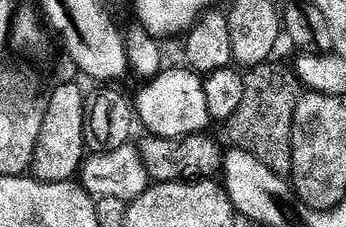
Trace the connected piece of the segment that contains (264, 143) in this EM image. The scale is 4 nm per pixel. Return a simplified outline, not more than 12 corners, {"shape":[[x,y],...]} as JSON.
{"shape":[[248,69],[225,123],[236,150],[290,175],[294,73]]}

